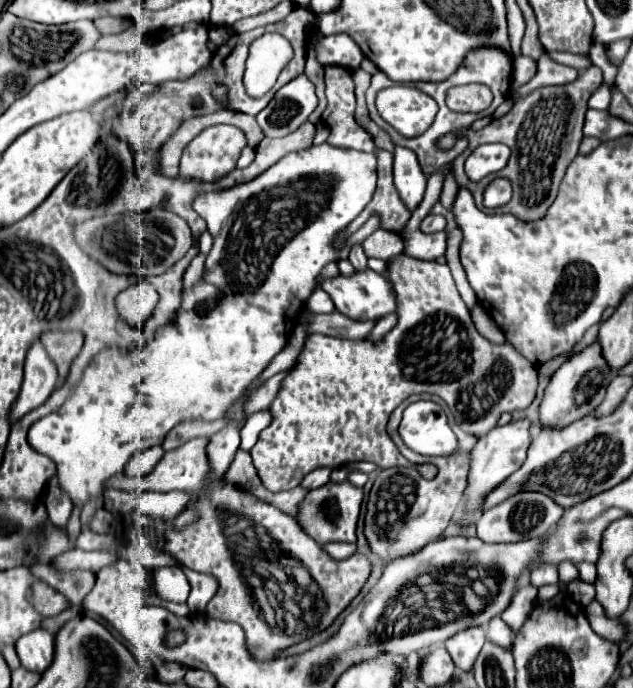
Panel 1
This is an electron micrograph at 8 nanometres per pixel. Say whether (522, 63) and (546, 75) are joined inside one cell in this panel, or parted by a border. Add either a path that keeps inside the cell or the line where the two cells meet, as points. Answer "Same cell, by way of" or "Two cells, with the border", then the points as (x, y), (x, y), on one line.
Two cells, with the border (514, 87), (523, 85), (524, 83), (530, 81), (530, 79), (534, 78), (534, 75), (537, 71), (538, 62)

